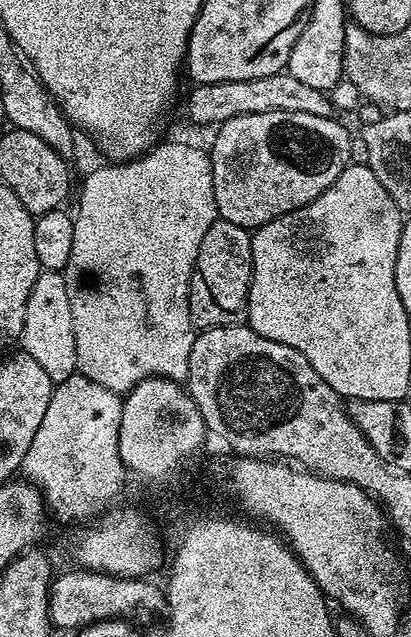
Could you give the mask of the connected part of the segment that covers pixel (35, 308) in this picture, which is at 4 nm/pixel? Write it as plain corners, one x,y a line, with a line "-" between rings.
42,270
35,287
28,297
27,315
24,317
24,331
19,338
22,350
47,372
54,384
59,384
77,370
75,355
74,321
71,319
70,299
67,285
60,270

